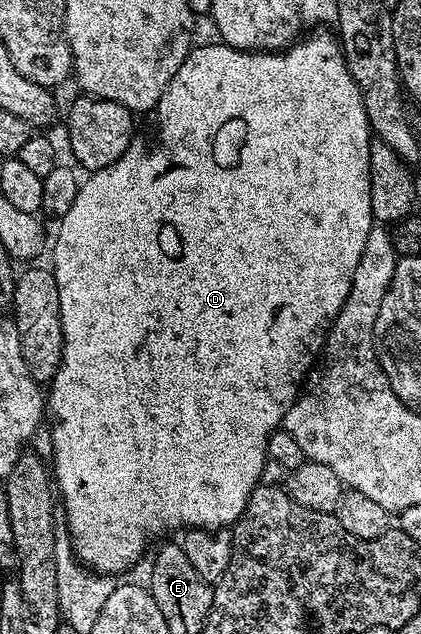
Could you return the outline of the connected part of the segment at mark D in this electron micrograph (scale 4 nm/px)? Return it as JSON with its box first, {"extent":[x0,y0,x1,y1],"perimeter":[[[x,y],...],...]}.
{"extent":[46,36,374,574],"perimeter":[[[312,36],[309,40],[301,39],[293,43],[287,50],[279,52],[243,52],[231,48],[229,44],[215,42],[193,47],[187,58],[178,66],[174,78],[166,86],[162,98],[158,98],[155,108],[147,117],[148,125],[144,132],[137,131],[132,137],[132,144],[110,166],[100,168],[91,173],[81,183],[78,198],[74,198],[74,206],[59,217],[60,229],[56,232],[56,245],[52,248],[50,267],[58,282],[58,302],[60,303],[60,321],[64,335],[62,362],[58,374],[50,382],[46,392],[46,416],[52,419],[52,464],[56,467],[54,484],[60,487],[60,496],[64,499],[62,516],[66,521],[68,535],[72,538],[72,548],[80,563],[93,572],[101,574],[117,574],[132,568],[140,560],[140,555],[148,548],[148,540],[168,532],[171,528],[191,530],[206,528],[209,530],[228,530],[236,523],[236,519],[246,510],[246,502],[250,494],[260,483],[260,475],[264,469],[264,461],[268,459],[268,439],[283,425],[284,415],[300,395],[309,372],[312,371],[328,336],[330,325],[336,321],[336,316],[342,310],[346,294],[350,294],[350,282],[354,278],[354,270],[358,270],[358,258],[362,258],[362,249],[366,246],[366,234],[374,227],[372,207],[370,206],[370,146],[374,139],[372,129],[368,127],[366,106],[362,102],[362,94],[350,74],[344,61],[344,53],[337,41],[328,36]]]}

